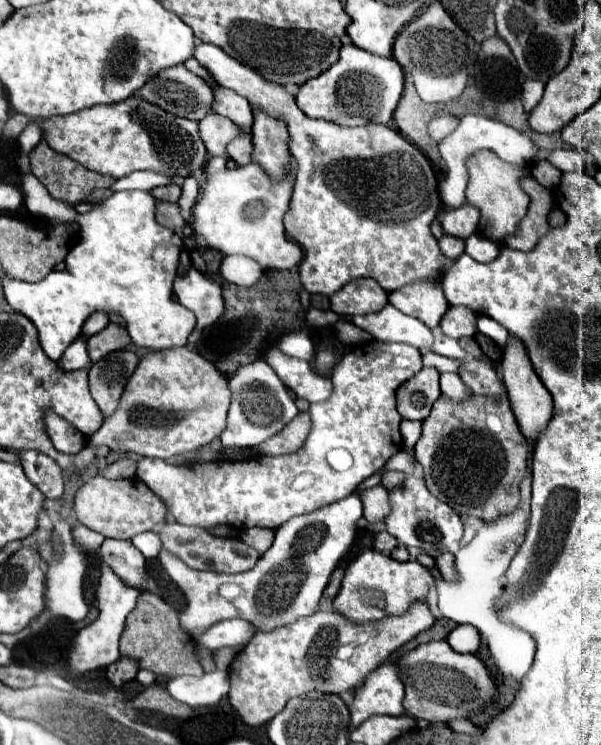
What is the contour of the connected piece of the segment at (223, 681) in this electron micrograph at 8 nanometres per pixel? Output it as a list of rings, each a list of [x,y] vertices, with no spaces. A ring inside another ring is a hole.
[[[226,671],[206,673],[200,678],[196,676],[178,676],[168,682],[168,694],[188,704],[190,708],[214,706],[226,696],[230,689],[229,675]]]

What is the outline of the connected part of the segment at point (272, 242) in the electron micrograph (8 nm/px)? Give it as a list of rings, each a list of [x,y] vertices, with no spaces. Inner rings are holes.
[[[208,162],[202,198],[194,206],[196,238],[204,240],[208,248],[220,250],[224,256],[242,254],[254,258],[262,268],[294,268],[302,260],[302,250],[286,240],[282,224],[282,218],[290,208],[292,186],[292,168],[286,168],[284,178],[274,182],[258,162],[234,170]]]

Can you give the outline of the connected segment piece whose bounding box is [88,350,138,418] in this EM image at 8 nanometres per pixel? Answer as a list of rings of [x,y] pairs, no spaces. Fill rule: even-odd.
[[[118,350],[118,352],[112,352],[108,358],[96,362],[88,370],[90,394],[98,404],[98,408],[102,410],[104,418],[108,418],[118,408],[124,386],[132,376],[136,364],[138,364],[138,358],[134,352]]]

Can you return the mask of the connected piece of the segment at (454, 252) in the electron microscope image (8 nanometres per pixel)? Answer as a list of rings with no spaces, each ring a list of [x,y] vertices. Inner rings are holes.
[[[444,234],[444,236],[438,240],[438,244],[440,244],[440,250],[442,250],[448,258],[452,258],[452,260],[456,260],[456,258],[464,252],[464,240],[462,240],[462,238],[454,238],[454,236],[450,236],[450,234]]]

